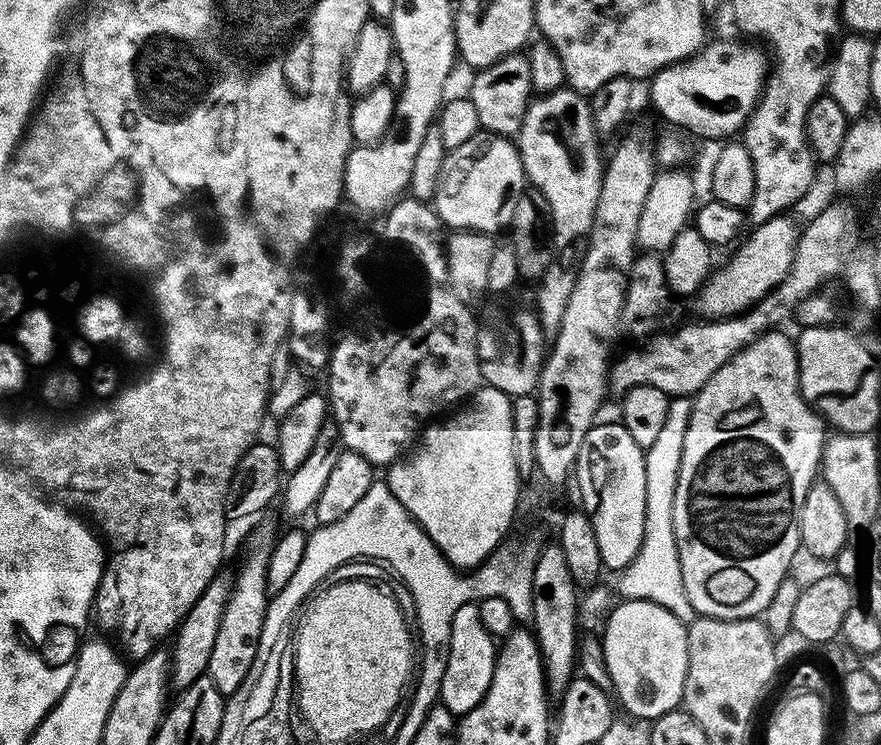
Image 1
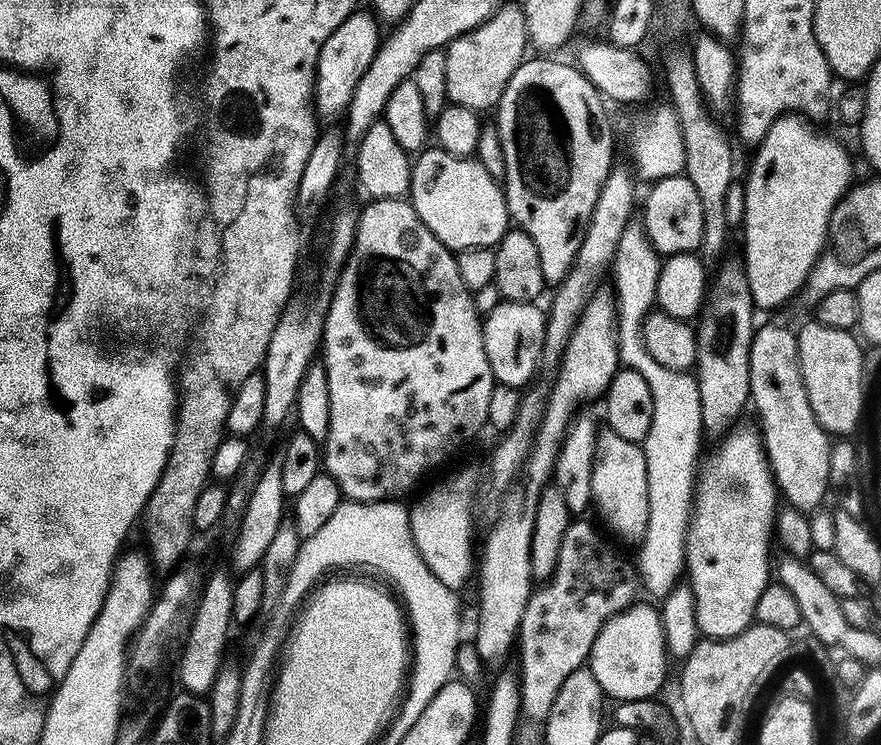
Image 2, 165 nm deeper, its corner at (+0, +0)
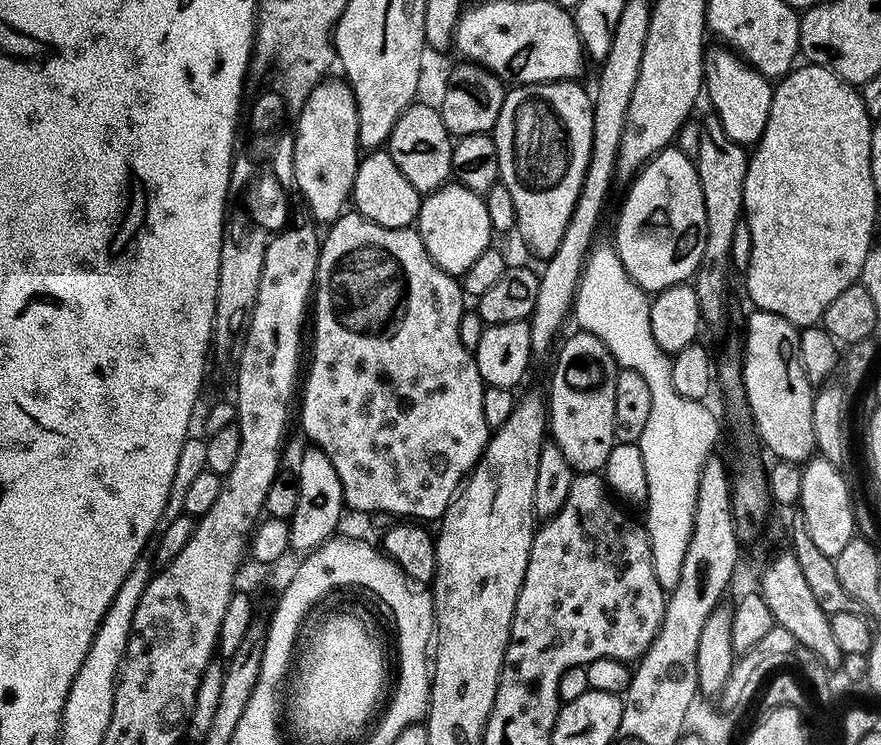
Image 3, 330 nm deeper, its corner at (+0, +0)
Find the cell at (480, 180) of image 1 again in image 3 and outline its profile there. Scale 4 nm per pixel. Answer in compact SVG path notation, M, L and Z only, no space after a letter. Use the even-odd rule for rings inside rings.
M449 182L421 199L420 213L414 224L432 261L442 271L457 278L463 277L464 272L474 266L474 258L487 250L494 239L484 196L455 182Z

